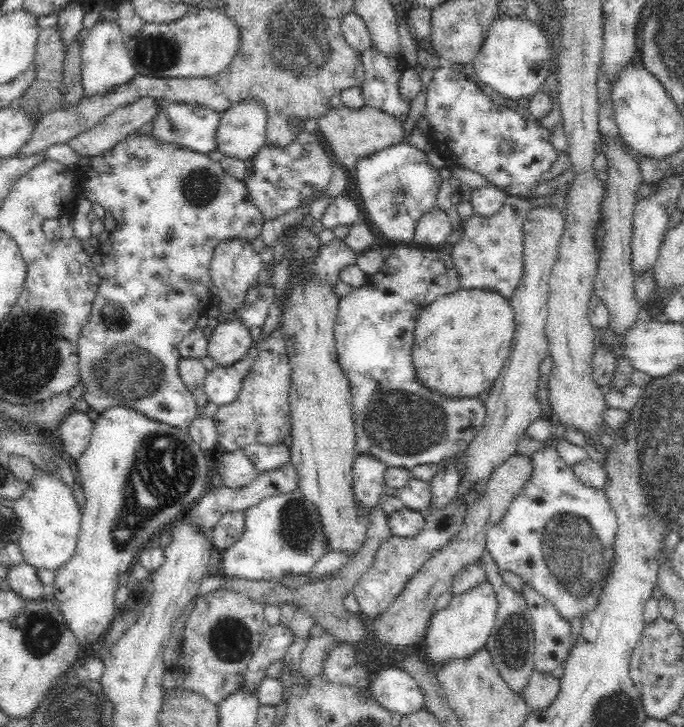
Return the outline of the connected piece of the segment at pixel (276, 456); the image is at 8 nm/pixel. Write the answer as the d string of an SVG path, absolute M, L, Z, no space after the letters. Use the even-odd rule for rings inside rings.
M254 442L243 446L243 449L258 472L275 469L290 461L291 447L283 443L272 445Z

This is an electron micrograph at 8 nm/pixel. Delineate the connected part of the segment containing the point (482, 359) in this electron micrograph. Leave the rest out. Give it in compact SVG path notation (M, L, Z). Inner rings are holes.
M461 289L424 306L415 325L412 363L416 379L450 398L474 398L490 388L512 354L516 334L510 300L494 291Z

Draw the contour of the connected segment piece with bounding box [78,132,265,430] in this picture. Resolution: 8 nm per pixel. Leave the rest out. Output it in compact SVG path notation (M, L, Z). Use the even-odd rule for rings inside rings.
M137 132L128 134L110 150L90 157L82 190L92 204L97 202L111 212L116 222L109 239L100 243L92 255L101 281L88 322L78 338L82 397L98 413L112 406L129 406L146 418L187 430L201 414L179 374L179 344L215 302L210 293L214 248L231 239L251 243L261 233L265 218L251 201L245 184L230 176L218 162ZM117 306L124 310L122 314L115 313Z

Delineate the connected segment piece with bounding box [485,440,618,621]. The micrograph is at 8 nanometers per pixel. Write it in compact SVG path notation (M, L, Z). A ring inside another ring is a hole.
M553 440L531 454L532 474L508 505L504 516L486 533L485 548L496 561L499 571L510 571L518 575L534 590L554 603L560 617L571 621L585 614L598 604L603 582L608 576L614 558L612 548L617 531L617 516L612 510L605 492L586 486L573 473L572 467L564 463Z

